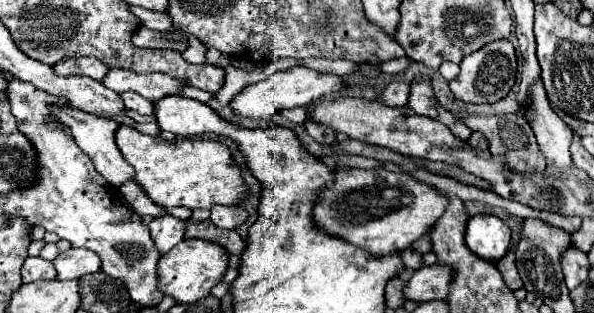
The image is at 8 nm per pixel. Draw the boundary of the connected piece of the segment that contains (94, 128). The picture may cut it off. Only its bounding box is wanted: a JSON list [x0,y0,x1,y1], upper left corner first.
[56,109,134,187]

